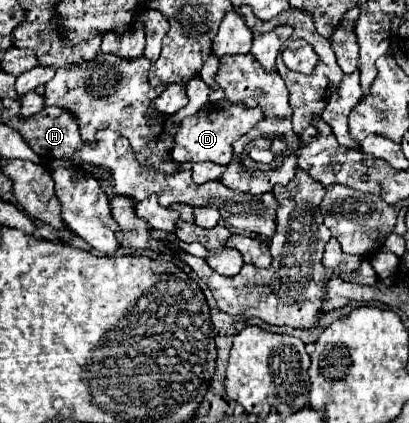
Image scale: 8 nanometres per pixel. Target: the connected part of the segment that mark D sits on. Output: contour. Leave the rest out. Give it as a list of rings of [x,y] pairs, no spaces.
[[[224,99],[208,103],[196,115],[190,115],[180,123],[180,129],[174,137],[172,159],[180,163],[212,161],[228,165],[232,161],[232,143],[244,133],[248,133],[248,129],[252,129],[262,117],[264,115],[260,113],[260,109],[244,109],[244,105],[228,105],[228,101]]]

